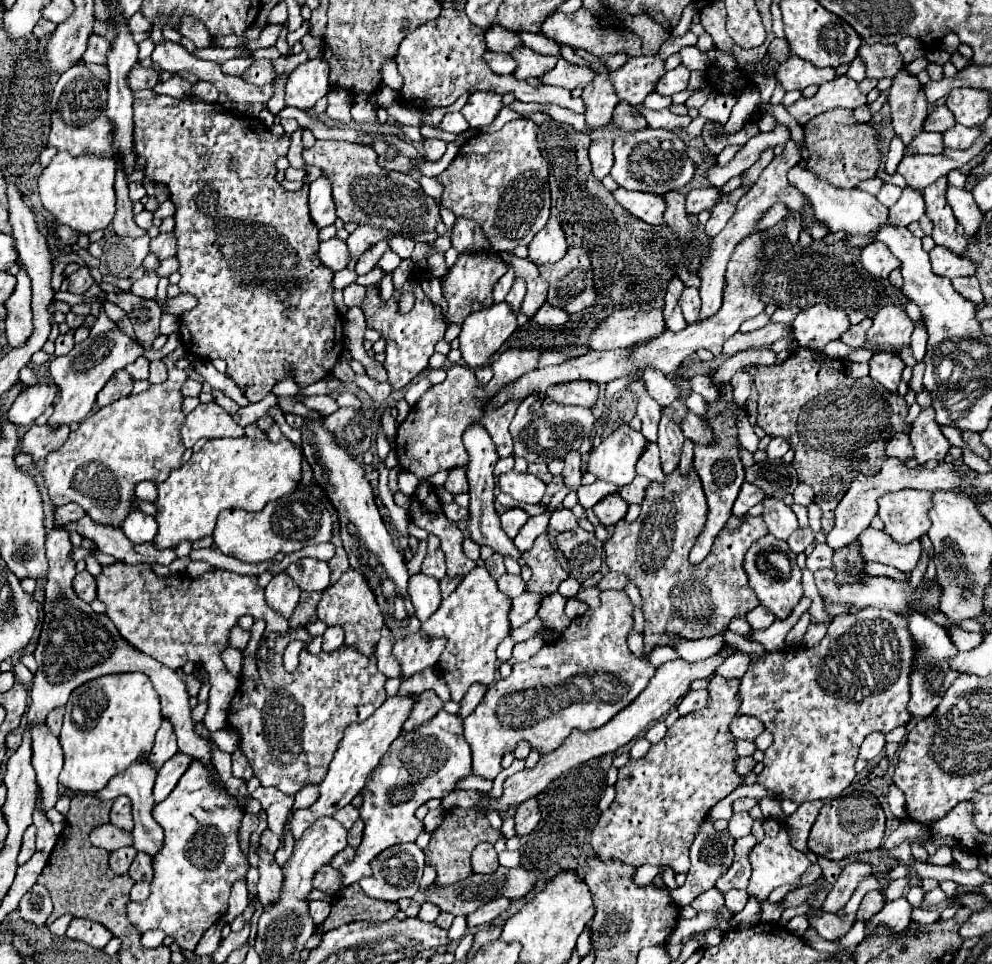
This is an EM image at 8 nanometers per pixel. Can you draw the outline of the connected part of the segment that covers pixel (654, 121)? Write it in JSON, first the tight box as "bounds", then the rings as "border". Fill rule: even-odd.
{"bounds":[635,104,691,130],"border":[[[639,104],[639,106],[635,106],[635,108],[641,108],[643,116],[647,118],[649,126],[653,129],[671,130],[671,128],[677,128],[677,126],[687,128],[689,122],[691,122],[689,116],[677,116],[677,114],[673,114],[671,110],[659,110],[659,112],[655,112],[655,110],[645,108],[643,104]]]}

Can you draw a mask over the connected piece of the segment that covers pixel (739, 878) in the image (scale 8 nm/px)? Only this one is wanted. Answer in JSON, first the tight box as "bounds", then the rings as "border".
{"bounds":[715,834,755,894],"border":[[[751,834],[735,842],[733,864],[731,864],[731,868],[715,884],[715,888],[719,892],[725,894],[725,890],[731,890],[731,888],[741,888],[741,890],[747,888],[747,882],[749,882],[749,876],[751,876],[749,850],[753,848],[753,844],[755,844],[755,838]]]}

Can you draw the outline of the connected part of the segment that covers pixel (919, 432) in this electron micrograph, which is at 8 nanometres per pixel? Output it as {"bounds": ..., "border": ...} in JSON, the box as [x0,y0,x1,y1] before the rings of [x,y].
{"bounds":[909,408,951,464],"border":[[[933,408],[921,410],[921,414],[911,426],[909,436],[911,436],[911,446],[915,448],[915,458],[919,464],[925,464],[929,460],[943,462],[943,458],[951,448],[949,440],[941,434],[939,424],[935,422]]]}

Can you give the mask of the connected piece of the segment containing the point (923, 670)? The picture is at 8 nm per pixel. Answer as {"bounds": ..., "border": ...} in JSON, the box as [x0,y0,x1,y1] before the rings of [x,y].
{"bounds":[907,614,959,716],"border":[[[911,614],[909,616],[909,634],[911,638],[915,638],[915,670],[911,670],[911,700],[907,704],[907,710],[911,712],[911,716],[929,716],[937,704],[941,702],[941,694],[951,686],[951,682],[959,676],[955,674],[955,670],[947,668],[947,662],[959,652],[957,646],[953,644],[949,630],[935,624],[931,618],[927,618],[925,614]]]}

